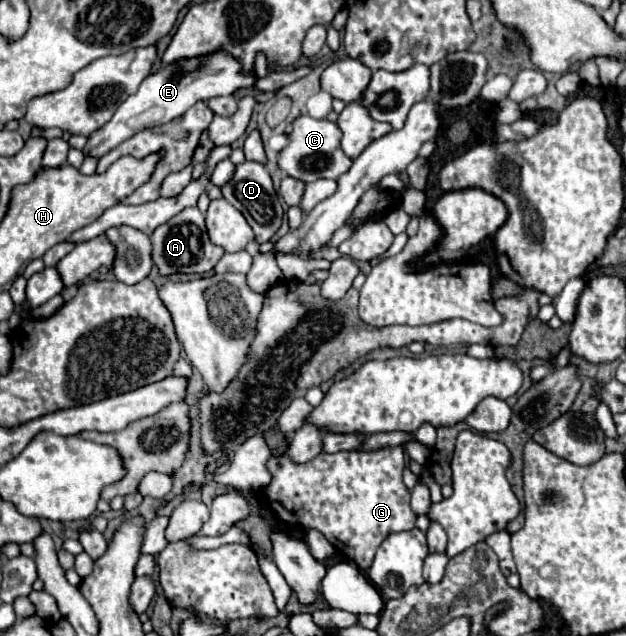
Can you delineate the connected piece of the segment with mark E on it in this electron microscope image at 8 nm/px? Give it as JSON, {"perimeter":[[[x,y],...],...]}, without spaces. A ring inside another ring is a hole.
{"perimeter":[[[222,50],[208,54],[208,56],[188,58],[188,60],[180,60],[180,62],[162,66],[160,70],[152,72],[140,84],[140,90],[136,94],[128,96],[118,106],[114,116],[100,130],[96,130],[96,134],[88,136],[88,142],[82,148],[84,156],[92,154],[94,158],[102,158],[104,154],[108,154],[108,150],[116,148],[120,142],[128,140],[132,134],[138,134],[140,130],[154,128],[154,126],[160,126],[160,124],[174,120],[174,118],[182,116],[190,106],[194,106],[200,100],[206,102],[210,98],[228,96],[240,88],[248,88],[254,84],[254,80],[256,80],[256,76],[244,74],[240,62]]]}

